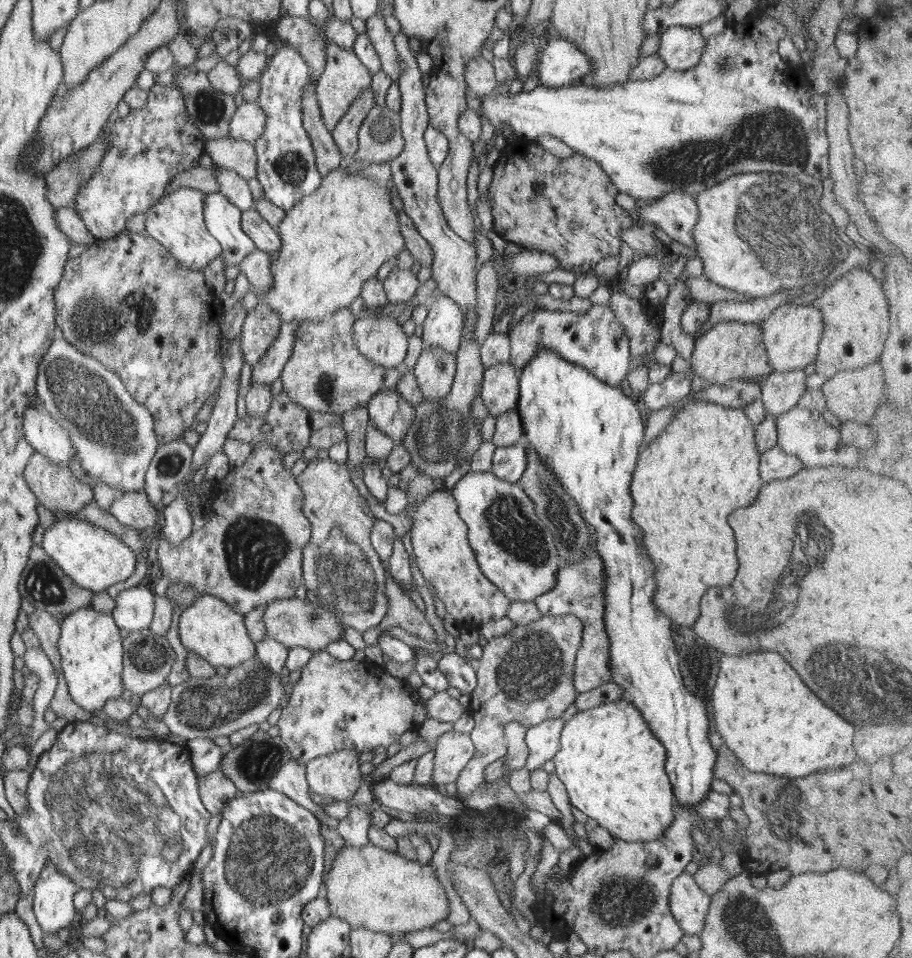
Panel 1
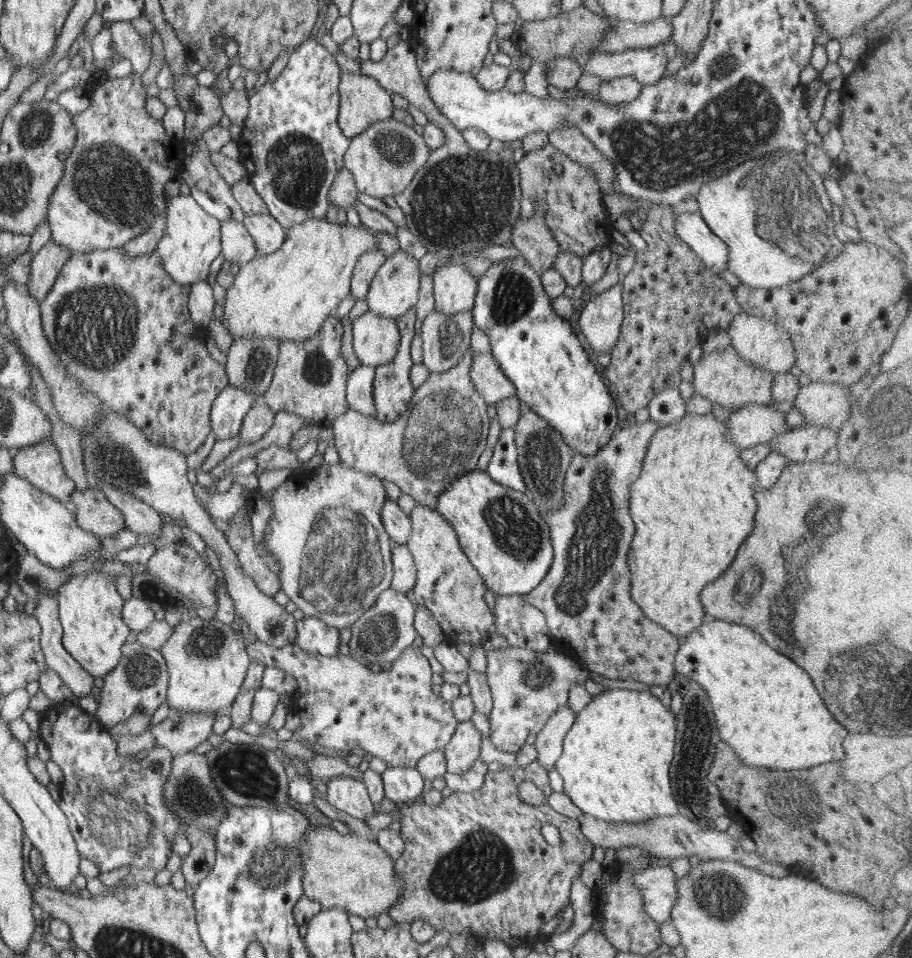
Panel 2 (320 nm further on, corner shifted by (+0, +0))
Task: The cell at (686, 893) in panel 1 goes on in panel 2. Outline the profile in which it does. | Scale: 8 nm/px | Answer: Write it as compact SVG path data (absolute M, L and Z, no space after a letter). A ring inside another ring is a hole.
M647 866L638 870L631 881L640 892L642 909L655 923L670 920L670 910L676 903L676 879L669 866Z

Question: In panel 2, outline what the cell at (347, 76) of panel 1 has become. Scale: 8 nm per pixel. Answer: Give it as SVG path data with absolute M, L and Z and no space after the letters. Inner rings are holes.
M340 73L338 82L339 104L337 124L345 138L353 138L363 132L370 124L379 120L387 120L392 116L394 106L391 96L375 79L364 74Z

